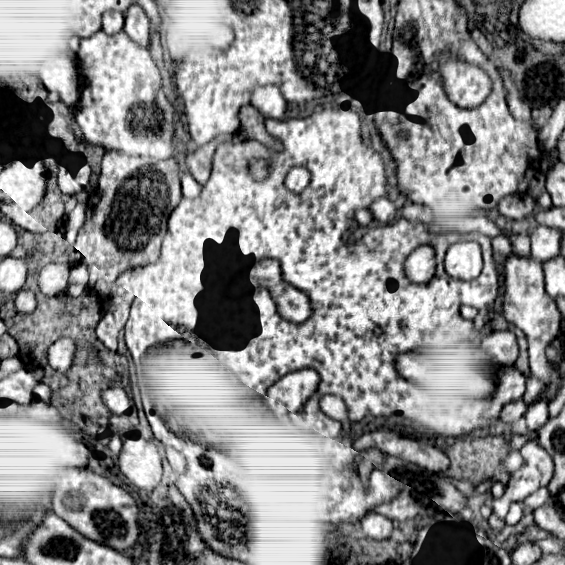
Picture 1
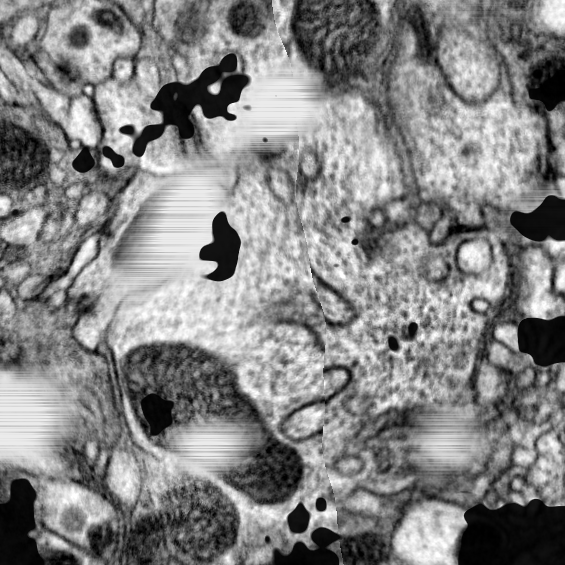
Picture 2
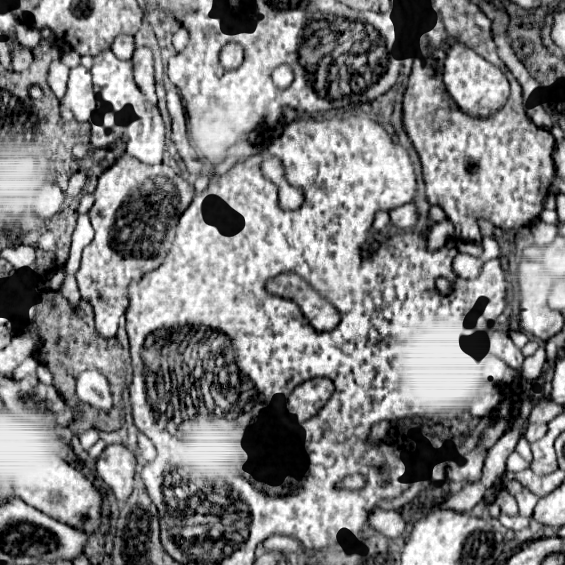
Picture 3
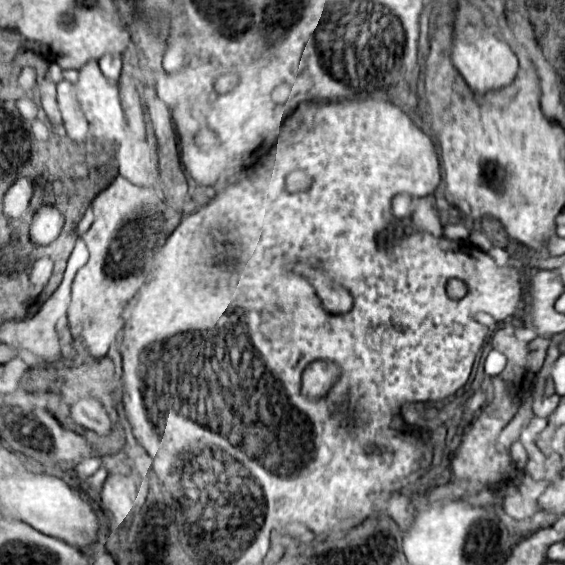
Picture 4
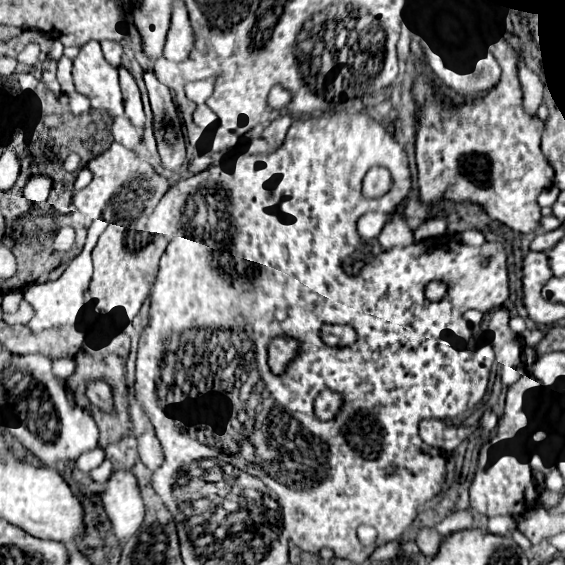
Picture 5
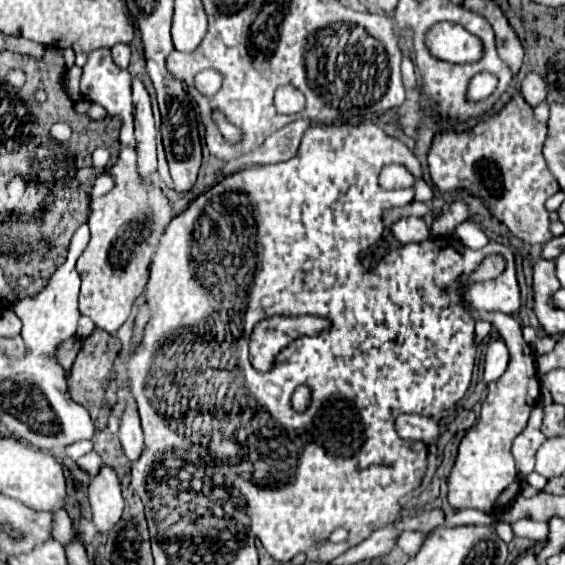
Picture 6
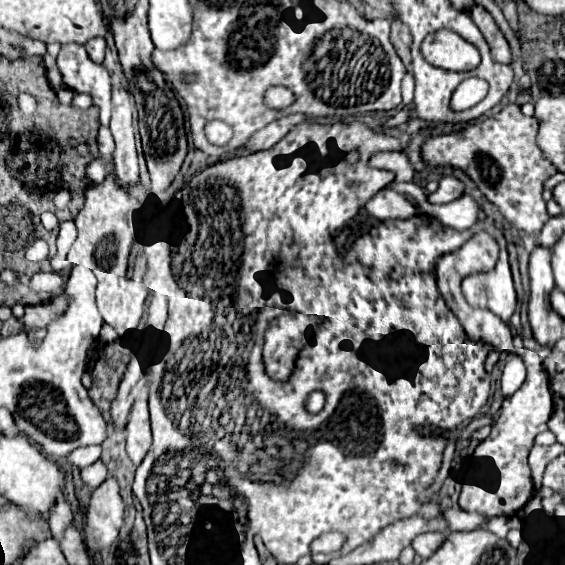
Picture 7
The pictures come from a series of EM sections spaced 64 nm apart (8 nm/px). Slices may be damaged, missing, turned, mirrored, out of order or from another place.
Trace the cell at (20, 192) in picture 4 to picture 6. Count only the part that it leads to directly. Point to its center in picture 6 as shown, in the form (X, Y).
(16, 188)

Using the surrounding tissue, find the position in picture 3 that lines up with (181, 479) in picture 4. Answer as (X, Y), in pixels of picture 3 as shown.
(161, 487)

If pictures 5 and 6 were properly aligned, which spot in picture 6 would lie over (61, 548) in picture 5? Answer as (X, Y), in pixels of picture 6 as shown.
(57, 522)

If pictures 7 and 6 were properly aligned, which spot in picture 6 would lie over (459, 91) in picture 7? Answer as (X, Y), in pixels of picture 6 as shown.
(467, 89)

